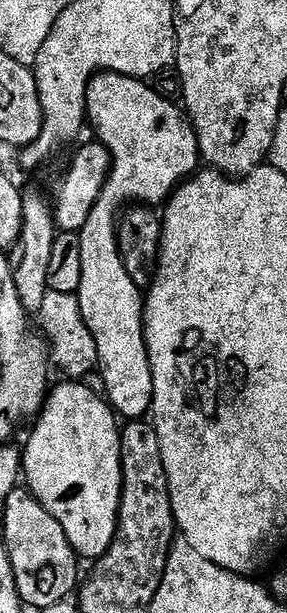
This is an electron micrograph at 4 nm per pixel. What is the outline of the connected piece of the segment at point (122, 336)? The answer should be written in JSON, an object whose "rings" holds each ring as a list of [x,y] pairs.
{"rings":[[[103,71],[93,76],[87,89],[87,119],[95,130],[96,138],[111,156],[111,170],[105,187],[96,205],[91,209],[89,220],[79,232],[81,241],[81,284],[75,292],[75,299],[81,302],[79,314],[85,320],[87,329],[93,334],[97,346],[100,366],[105,366],[105,383],[109,386],[108,402],[118,416],[129,421],[141,421],[150,414],[153,405],[153,374],[149,364],[149,352],[145,346],[145,325],[143,322],[143,291],[133,282],[123,265],[118,265],[119,242],[116,219],[117,210],[124,203],[129,205],[164,204],[169,196],[198,170],[199,152],[197,133],[189,122],[186,112],[173,104],[172,98],[160,95],[148,82],[132,79],[129,75],[117,75],[114,71]]]}

